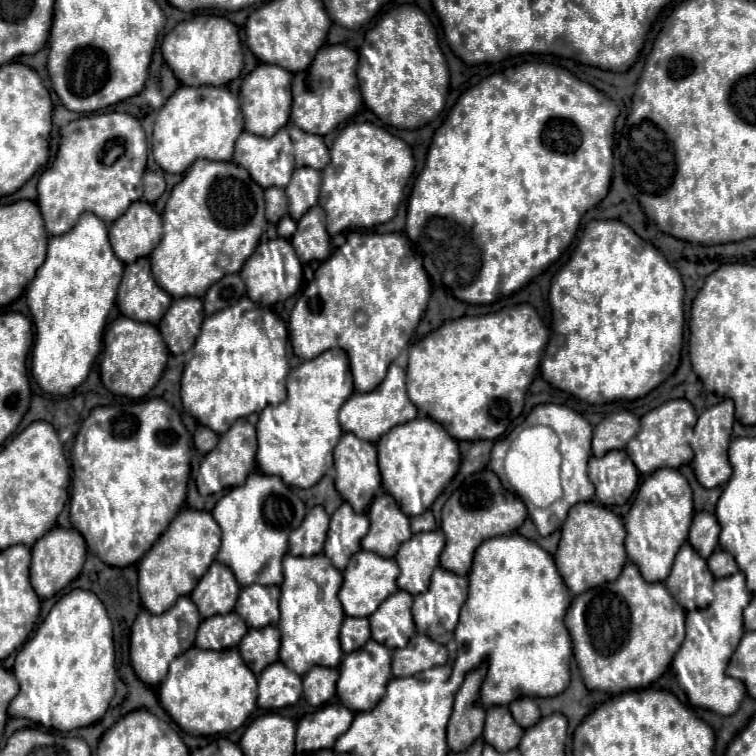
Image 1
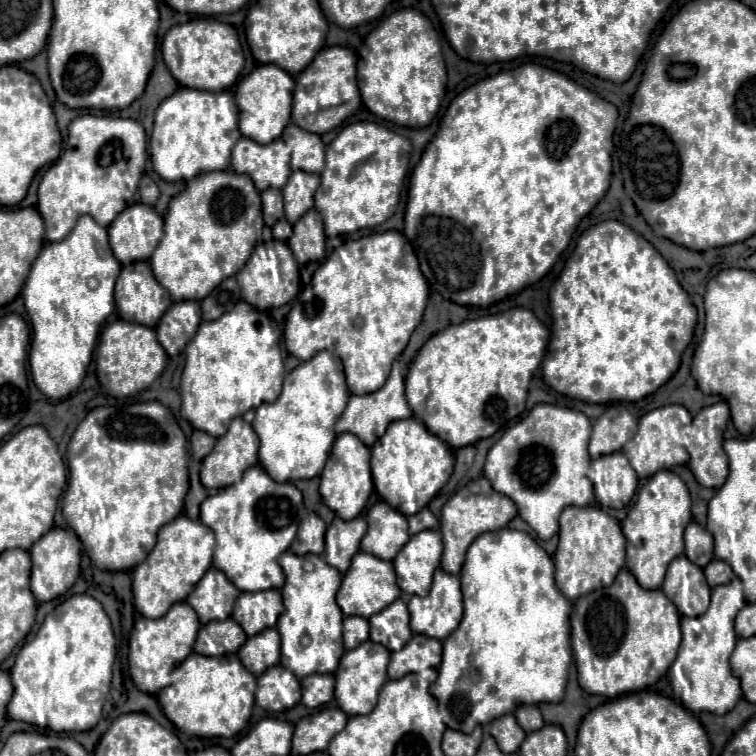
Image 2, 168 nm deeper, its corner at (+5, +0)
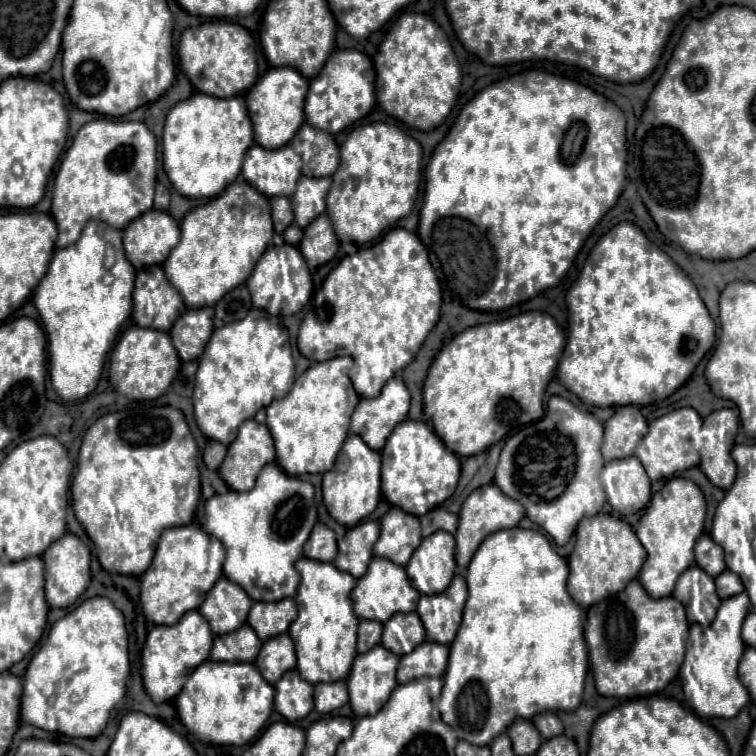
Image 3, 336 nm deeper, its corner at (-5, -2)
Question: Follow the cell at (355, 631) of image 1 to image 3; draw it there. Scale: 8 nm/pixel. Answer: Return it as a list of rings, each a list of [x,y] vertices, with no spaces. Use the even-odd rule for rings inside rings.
[[[360,620],[360,626],[358,626],[358,652],[360,654],[380,644],[380,638],[382,638],[382,622]]]

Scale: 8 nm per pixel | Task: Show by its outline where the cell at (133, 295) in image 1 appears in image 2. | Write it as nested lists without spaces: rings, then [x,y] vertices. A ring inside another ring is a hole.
[[[132,262],[116,280],[116,308],[122,320],[154,328],[172,304],[168,292],[156,282],[148,262]]]

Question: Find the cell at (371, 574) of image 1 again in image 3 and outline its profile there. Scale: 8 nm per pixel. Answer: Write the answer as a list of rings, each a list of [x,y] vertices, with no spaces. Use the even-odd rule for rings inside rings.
[[[374,556],[368,566],[368,572],[358,580],[350,598],[352,598],[354,612],[358,618],[386,622],[386,620],[390,620],[390,616],[394,616],[398,612],[414,612],[418,606],[418,600],[420,600],[420,592],[412,588],[410,578],[406,576],[406,570],[402,566],[398,566],[386,558]]]

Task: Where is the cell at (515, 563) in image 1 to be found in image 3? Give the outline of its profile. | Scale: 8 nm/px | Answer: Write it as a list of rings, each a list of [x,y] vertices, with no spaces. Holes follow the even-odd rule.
[[[510,528],[490,534],[480,548],[476,550],[472,562],[468,564],[466,572],[466,584],[468,584],[468,600],[464,606],[464,616],[460,630],[450,646],[450,660],[444,674],[444,688],[438,700],[438,710],[442,712],[442,720],[452,728],[454,736],[460,740],[466,740],[474,746],[488,746],[498,734],[506,732],[508,726],[516,718],[530,720],[538,712],[558,712],[558,710],[576,710],[582,702],[584,692],[584,678],[588,672],[588,648],[584,642],[584,630],[582,630],[582,608],[570,598],[566,592],[566,580],[568,580],[568,562],[556,554],[548,542],[548,538],[536,530],[524,530],[524,528]]]

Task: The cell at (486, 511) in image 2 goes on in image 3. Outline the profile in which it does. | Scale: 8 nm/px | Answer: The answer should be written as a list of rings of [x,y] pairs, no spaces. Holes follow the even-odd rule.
[[[488,484],[482,486],[478,490],[474,490],[462,504],[460,510],[460,522],[458,522],[458,532],[456,532],[456,562],[458,566],[466,568],[478,548],[478,544],[492,532],[504,530],[504,528],[514,528],[518,526],[518,522],[524,516],[524,508],[522,504],[518,504],[516,500],[510,500],[504,492],[498,492],[496,484]]]

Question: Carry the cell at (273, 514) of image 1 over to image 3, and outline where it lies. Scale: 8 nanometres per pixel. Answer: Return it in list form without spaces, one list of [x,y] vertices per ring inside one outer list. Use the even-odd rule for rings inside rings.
[[[276,462],[262,468],[252,490],[228,490],[226,494],[214,494],[206,502],[204,528],[210,536],[218,536],[226,548],[224,576],[242,586],[252,600],[294,598],[298,588],[298,572],[294,564],[302,556],[302,546],[314,524],[314,486],[288,476]]]

